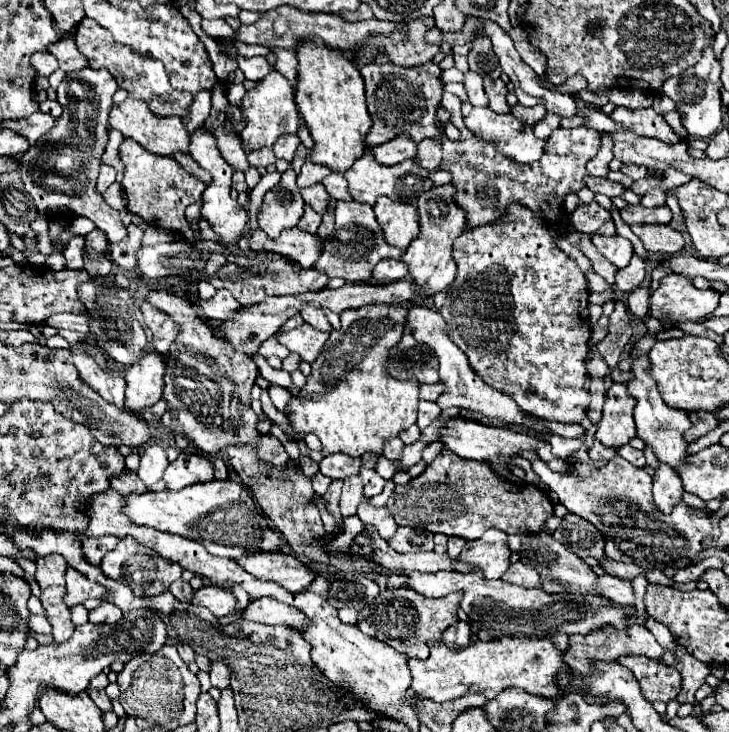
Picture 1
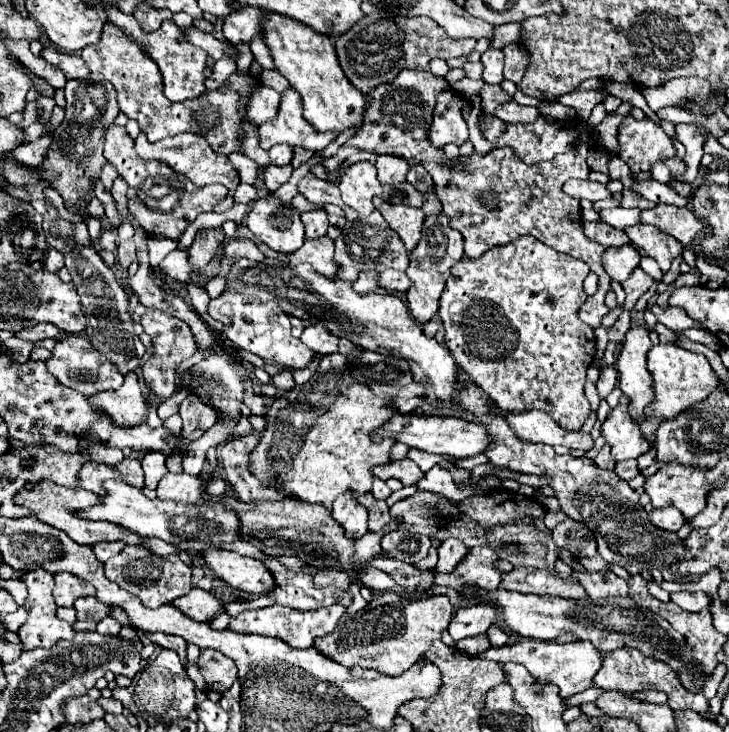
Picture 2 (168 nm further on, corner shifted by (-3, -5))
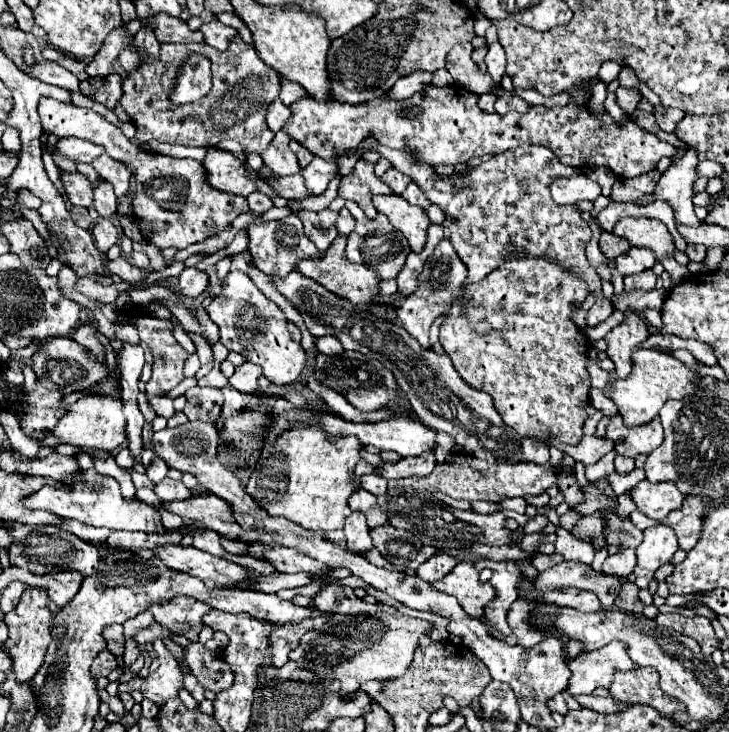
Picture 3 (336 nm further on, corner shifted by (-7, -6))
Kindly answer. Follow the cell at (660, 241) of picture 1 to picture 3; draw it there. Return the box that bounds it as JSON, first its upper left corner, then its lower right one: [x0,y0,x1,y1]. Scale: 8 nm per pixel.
[615,218,675,260]

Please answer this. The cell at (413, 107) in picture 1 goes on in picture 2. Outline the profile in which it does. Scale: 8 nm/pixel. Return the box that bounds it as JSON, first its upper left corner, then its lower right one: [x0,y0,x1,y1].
[347,71,611,329]

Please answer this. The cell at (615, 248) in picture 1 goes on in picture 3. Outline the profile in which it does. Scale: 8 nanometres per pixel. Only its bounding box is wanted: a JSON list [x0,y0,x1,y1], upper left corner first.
[615,248,655,276]

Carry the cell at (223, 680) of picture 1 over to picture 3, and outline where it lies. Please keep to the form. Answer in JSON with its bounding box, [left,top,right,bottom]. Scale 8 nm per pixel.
[185,642,233,692]

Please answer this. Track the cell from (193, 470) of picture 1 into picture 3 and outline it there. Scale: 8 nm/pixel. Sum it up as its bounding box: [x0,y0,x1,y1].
[155,478,193,502]

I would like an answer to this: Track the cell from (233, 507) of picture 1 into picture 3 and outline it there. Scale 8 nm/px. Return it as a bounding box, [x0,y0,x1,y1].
[25,470,167,534]

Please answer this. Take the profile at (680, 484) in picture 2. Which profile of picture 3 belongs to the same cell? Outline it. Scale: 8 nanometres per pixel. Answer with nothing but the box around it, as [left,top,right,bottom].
[631,480,685,520]

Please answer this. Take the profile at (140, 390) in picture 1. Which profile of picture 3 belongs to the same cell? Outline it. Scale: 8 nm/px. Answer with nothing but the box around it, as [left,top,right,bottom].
[45,394,127,452]

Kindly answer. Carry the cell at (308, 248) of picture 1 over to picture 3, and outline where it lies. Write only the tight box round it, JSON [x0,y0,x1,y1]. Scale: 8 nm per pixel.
[297,236,379,304]

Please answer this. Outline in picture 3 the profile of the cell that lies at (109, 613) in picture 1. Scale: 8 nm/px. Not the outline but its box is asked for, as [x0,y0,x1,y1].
[103,624,125,656]

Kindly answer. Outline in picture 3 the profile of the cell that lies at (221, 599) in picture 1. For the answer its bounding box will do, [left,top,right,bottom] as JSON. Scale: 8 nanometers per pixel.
[149,596,211,640]

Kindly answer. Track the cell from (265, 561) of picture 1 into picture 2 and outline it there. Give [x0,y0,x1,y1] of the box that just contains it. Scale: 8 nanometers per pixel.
[201,549,275,595]

